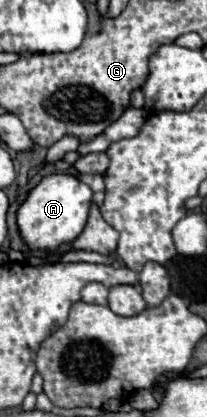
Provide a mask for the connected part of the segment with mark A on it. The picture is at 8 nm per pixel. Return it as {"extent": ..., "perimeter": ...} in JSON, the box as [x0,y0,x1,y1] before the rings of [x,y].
{"extent":[17,174,91,252],"perimeter":[[[71,174],[45,176],[17,208],[17,228],[23,244],[31,252],[55,252],[59,246],[73,242],[85,228],[91,198],[91,188]]]}

